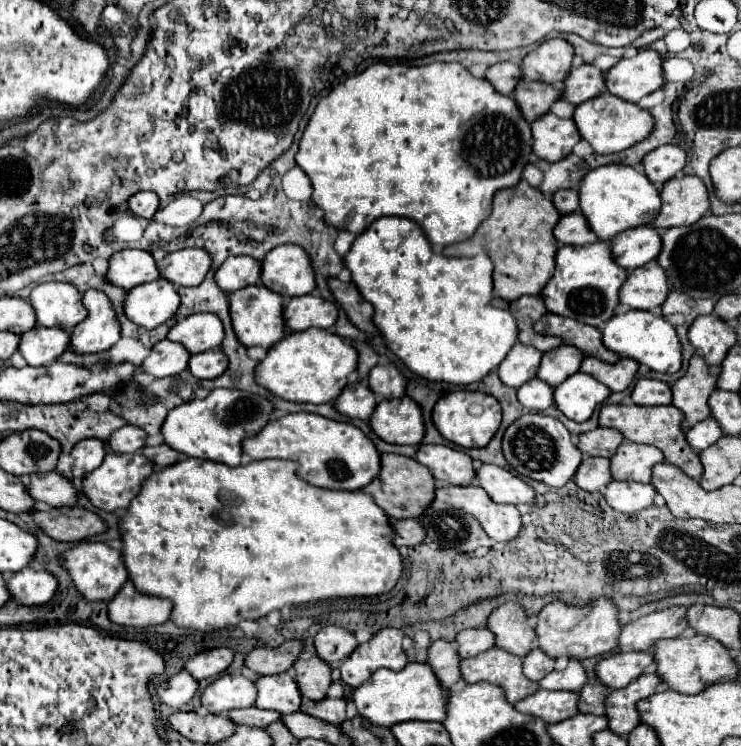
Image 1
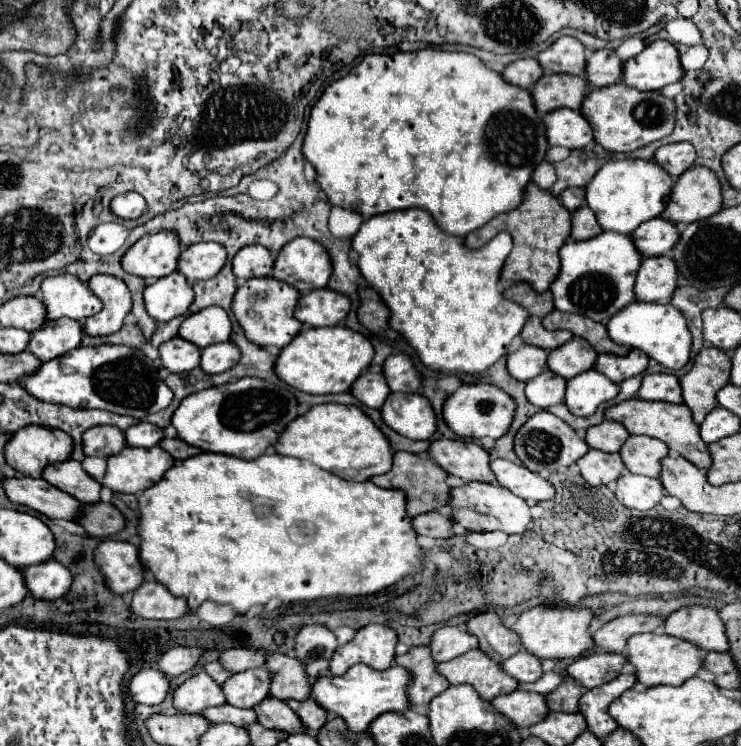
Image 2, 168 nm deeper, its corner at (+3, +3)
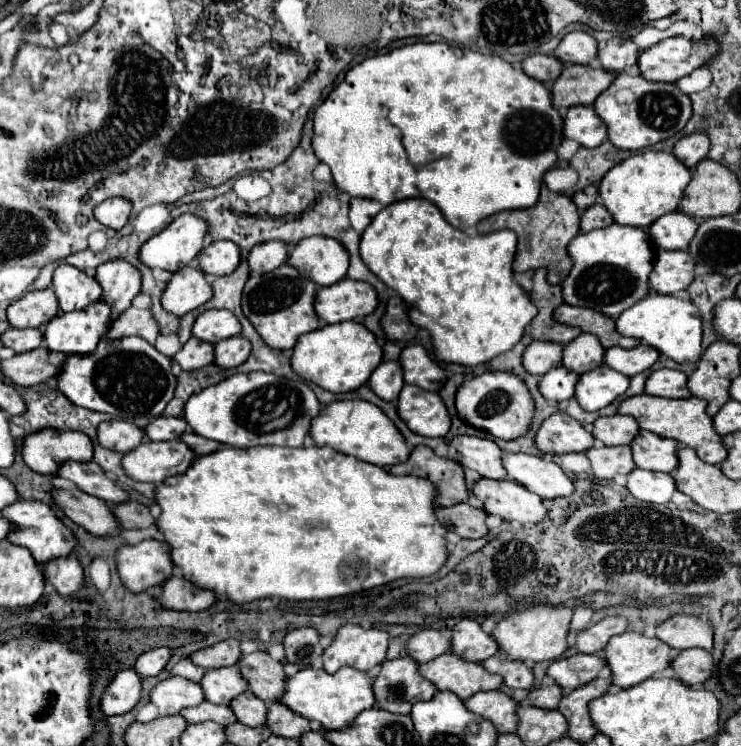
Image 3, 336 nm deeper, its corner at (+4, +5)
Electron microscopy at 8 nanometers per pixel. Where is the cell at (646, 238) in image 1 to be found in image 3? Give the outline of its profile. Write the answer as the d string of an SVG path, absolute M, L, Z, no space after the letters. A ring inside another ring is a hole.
M671 212L649 226L651 240L665 250L687 250L699 222L683 212Z

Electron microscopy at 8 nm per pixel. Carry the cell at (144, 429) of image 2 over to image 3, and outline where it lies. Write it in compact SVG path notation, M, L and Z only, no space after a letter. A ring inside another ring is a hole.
M159 416L145 428L145 434L149 440L177 440L185 430L187 430L185 418Z

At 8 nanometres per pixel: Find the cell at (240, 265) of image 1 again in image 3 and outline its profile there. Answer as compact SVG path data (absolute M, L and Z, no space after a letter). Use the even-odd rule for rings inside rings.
M279 240L263 242L249 252L249 268L253 272L271 272L281 264L285 264L287 258L289 258L289 250L285 242Z

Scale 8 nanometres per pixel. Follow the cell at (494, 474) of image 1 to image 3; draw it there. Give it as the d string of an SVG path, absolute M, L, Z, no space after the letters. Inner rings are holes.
M505 454L503 464L509 472L509 480L519 482L541 498L553 500L575 492L573 480L553 460L535 454Z

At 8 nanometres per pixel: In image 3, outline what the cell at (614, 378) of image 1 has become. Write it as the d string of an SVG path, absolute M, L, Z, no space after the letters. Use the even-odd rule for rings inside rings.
M641 342L637 348L631 348L631 350L609 348L605 352L605 364L625 376L635 376L649 370L657 362L657 358L659 358L659 352L645 342Z

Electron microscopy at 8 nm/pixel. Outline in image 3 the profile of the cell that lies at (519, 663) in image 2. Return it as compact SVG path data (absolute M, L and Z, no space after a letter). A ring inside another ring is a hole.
M491 656L487 658L487 662L483 662L483 668L489 670L491 674L499 674L503 678L503 684L509 688L531 688L533 686L533 672L523 662Z

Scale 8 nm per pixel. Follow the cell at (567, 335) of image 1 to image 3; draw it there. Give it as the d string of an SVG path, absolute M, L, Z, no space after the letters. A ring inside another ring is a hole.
M561 304L555 310L555 320L563 322L563 324L569 324L569 326L577 326L583 332L595 334L599 338L599 342L603 344L603 348L611 348L611 346L635 348L639 344L637 338L621 336L615 328L615 320L607 318L605 314L599 314L597 310L587 310L587 308L579 308L579 306Z

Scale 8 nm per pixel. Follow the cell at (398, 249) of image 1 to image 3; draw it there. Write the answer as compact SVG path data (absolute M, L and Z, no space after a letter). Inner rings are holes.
M409 198L409 200L399 200L399 202L393 202L389 206L385 206L373 220L371 224L365 228L365 232L361 234L361 258L363 262L369 266L369 270L379 278L383 280L391 290L399 292L403 300L407 300L409 304L409 314L411 314L411 320L415 322L415 326L419 328L425 328L429 330L431 338L433 338L433 346L435 346L435 354L439 360L443 362L457 362L457 364L467 364L467 366L477 366L481 362L489 362L491 358L511 350L523 336L523 330L525 326L537 316L537 308L533 306L533 302L529 300L529 294L515 282L513 278L513 258L515 258L515 252L517 252L517 234L513 230L497 230L497 232L489 232L489 234L477 234L477 236L469 236L457 228L453 228L441 214L441 210L425 200L425 198Z

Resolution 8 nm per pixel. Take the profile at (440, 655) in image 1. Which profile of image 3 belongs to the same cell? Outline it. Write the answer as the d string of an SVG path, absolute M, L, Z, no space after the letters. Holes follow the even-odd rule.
M403 656L403 658L395 658L395 660L381 664L381 672L373 680L373 692L375 692L375 706L377 708L383 708L383 710L395 712L395 714L409 714L411 706L415 702L433 698L435 686L417 672L417 664L411 662L409 656Z

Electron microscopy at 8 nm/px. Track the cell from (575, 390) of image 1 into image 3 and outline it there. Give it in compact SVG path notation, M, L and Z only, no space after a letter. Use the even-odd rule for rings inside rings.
M603 364L581 376L581 380L577 382L575 398L583 410L591 412L609 406L615 398L623 396L627 388L629 378Z

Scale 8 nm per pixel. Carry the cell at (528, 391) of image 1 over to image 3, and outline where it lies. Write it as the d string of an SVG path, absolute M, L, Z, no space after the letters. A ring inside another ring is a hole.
M559 366L559 368L553 368L549 370L541 382L539 382L539 390L541 394L551 402L551 404L557 404L561 400L567 400L567 398L573 398L575 394L575 384L579 382L579 376L573 372L573 370L567 370L565 366Z

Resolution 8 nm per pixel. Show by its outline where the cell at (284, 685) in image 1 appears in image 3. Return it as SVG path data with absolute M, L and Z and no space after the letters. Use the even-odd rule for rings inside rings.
M227 666L227 668L207 670L199 686L207 702L227 706L233 698L237 698L241 692L247 690L247 680L241 676L239 666Z

